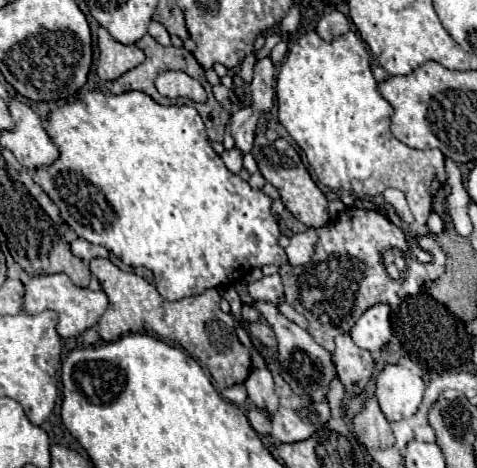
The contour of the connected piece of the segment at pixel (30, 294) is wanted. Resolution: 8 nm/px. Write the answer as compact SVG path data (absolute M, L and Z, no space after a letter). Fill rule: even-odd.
M48 274L48 276L32 276L26 284L24 294L24 312L26 314L40 314L44 310L58 312L58 334L62 338L72 338L82 334L84 330L98 324L102 314L108 308L108 296L104 290L92 292L90 288L80 288L72 284L72 280L66 274Z

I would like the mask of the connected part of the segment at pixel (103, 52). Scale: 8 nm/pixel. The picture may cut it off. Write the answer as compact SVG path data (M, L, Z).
M106 28L98 30L98 48L100 48L100 60L98 60L98 76L102 80L116 80L124 72L136 68L144 62L144 52L138 46L126 46L116 42Z

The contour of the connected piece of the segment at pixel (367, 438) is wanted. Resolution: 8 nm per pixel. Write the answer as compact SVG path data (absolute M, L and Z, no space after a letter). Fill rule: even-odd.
M370 398L364 410L354 418L354 432L356 432L358 442L362 442L366 448L384 450L394 444L390 424L384 418L376 398Z

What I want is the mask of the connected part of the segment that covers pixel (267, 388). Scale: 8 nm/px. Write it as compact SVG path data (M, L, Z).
M268 368L252 370L250 378L244 382L248 390L248 400L270 416L278 410L278 396L274 392L274 378Z

